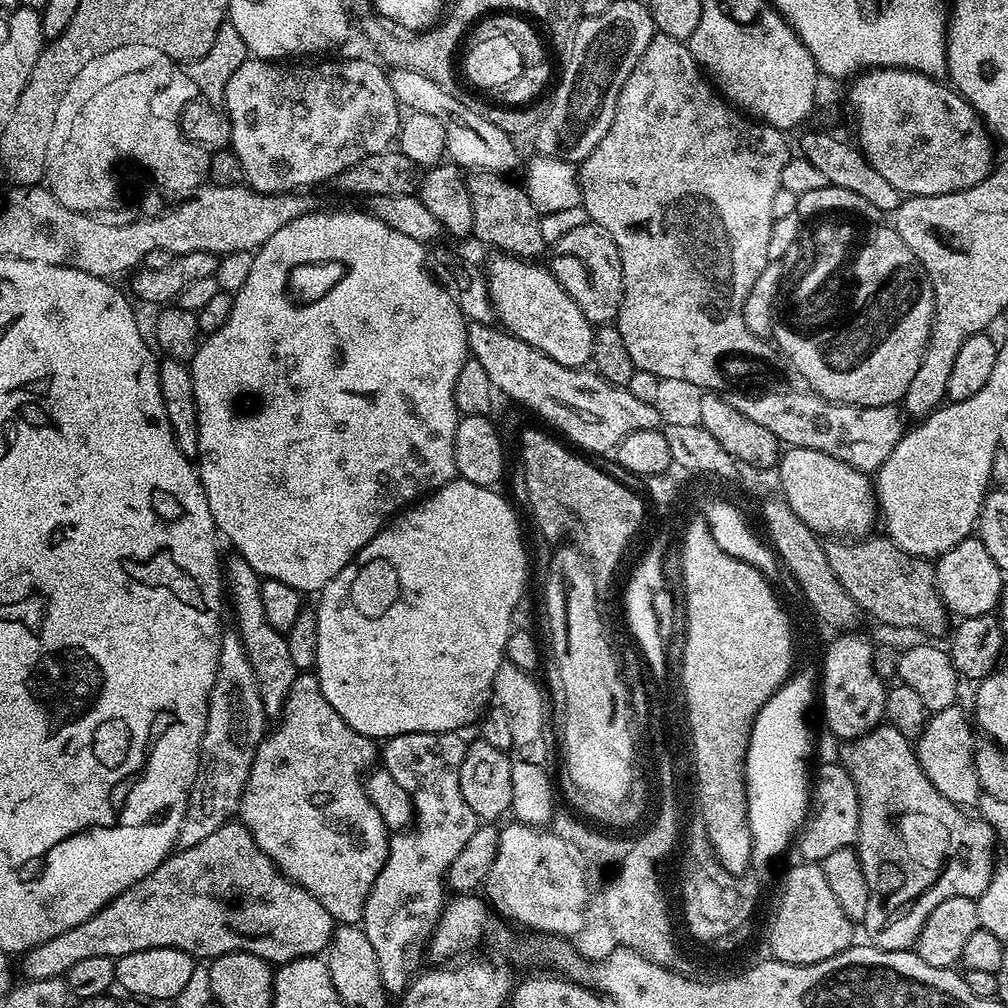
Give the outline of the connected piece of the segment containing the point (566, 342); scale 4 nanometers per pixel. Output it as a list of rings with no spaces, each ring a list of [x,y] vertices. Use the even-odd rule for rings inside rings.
[[[496,254],[493,257],[493,260],[486,264],[486,275],[488,293],[492,299],[492,310],[498,320],[501,320],[499,323],[522,342],[526,342],[542,354],[554,358],[554,362],[567,368],[585,367],[592,358],[594,325],[588,321],[586,314],[582,314],[582,310],[578,310],[578,302],[574,302],[574,298],[570,298],[570,294],[566,294],[566,290],[562,290],[556,275],[545,265],[543,268],[540,262],[531,262],[519,256],[507,254]]]

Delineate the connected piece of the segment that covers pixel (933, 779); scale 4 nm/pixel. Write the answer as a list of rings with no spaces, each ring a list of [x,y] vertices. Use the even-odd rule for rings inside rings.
[[[960,706],[931,713],[928,725],[922,730],[920,739],[915,741],[916,757],[930,782],[951,804],[969,806],[982,796],[978,770],[976,769],[976,752],[978,742],[972,738],[973,725],[964,717]]]

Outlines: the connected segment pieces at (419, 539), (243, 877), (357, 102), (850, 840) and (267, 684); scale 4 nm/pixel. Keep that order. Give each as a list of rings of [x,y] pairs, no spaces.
[[[459,478],[451,480],[449,484],[444,484],[441,488],[437,488],[435,492],[423,497],[419,502],[413,503],[411,506],[403,509],[395,519],[380,529],[380,533],[327,586],[320,589],[318,593],[320,604],[317,603],[315,605],[316,617],[318,618],[318,654],[316,655],[314,674],[320,680],[322,694],[326,698],[326,702],[330,702],[330,706],[334,706],[334,710],[338,710],[338,714],[342,714],[342,718],[348,725],[354,730],[358,730],[358,734],[369,736],[370,739],[377,742],[387,742],[393,736],[410,734],[411,732],[460,732],[464,730],[467,724],[473,723],[472,725],[475,725],[481,719],[485,709],[489,707],[490,701],[493,699],[492,687],[494,686],[494,674],[498,674],[498,666],[505,663],[506,657],[504,651],[506,650],[506,642],[508,641],[509,634],[514,630],[512,615],[515,614],[516,607],[519,606],[520,599],[524,596],[524,587],[528,584],[528,556],[524,553],[524,540],[520,537],[520,524],[516,521],[516,512],[508,505],[507,498],[499,496],[496,491],[495,487],[483,488],[474,482],[466,482]]]
[[[229,822],[202,838],[196,846],[173,851],[153,872],[146,874],[146,878],[115,896],[102,911],[82,922],[82,926],[74,926],[74,930],[66,930],[66,934],[58,934],[58,938],[50,938],[50,942],[42,942],[23,953],[23,975],[29,980],[64,976],[70,966],[82,962],[82,958],[119,958],[147,948],[177,948],[191,952],[193,957],[204,962],[227,952],[249,952],[279,966],[303,956],[320,956],[332,940],[333,931],[334,921],[326,906],[305,888],[283,876],[243,823]]]
[[[249,58],[226,82],[223,111],[232,127],[230,150],[242,162],[247,187],[256,192],[308,190],[311,184],[331,182],[342,170],[350,170],[354,162],[362,162],[370,154],[389,151],[388,143],[397,139],[402,109],[394,98],[388,72],[375,59],[328,59],[332,58],[321,59],[321,64],[300,62],[297,68],[287,68],[284,62]]]
[[[843,763],[824,764],[814,774],[814,787],[810,792],[810,811],[798,832],[799,859],[804,862],[823,862],[834,850],[855,845],[860,829],[860,803],[854,780]]]
[[[239,554],[224,564],[224,580],[229,594],[230,608],[234,610],[234,624],[236,631],[243,642],[247,657],[255,672],[258,682],[259,696],[262,698],[265,717],[270,720],[279,719],[287,700],[290,686],[295,682],[298,670],[291,661],[287,637],[266,622],[266,612],[263,609],[261,586],[262,580],[245,559]]]

